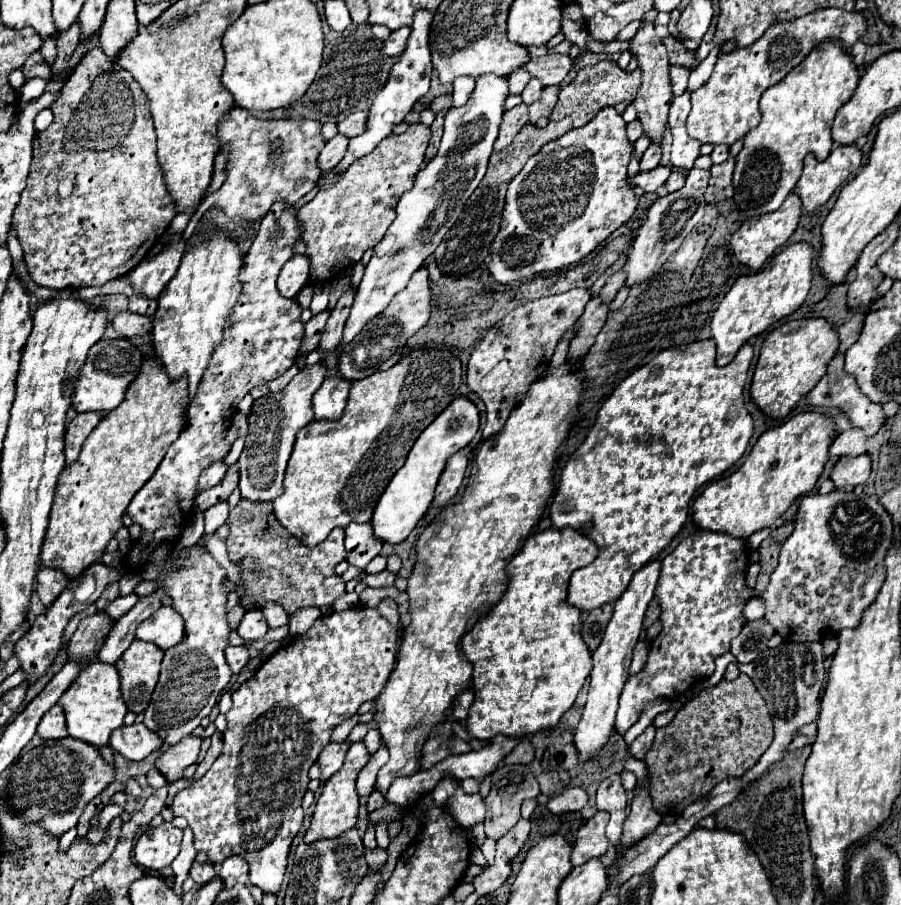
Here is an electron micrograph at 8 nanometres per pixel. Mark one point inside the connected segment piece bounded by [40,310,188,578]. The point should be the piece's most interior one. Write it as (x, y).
(119, 457)

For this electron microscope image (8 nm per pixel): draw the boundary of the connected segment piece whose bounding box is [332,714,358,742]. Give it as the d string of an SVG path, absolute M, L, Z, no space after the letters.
M354 714L352 718L348 718L348 720L344 720L342 724L338 724L338 726L334 728L334 732L332 732L332 740L334 740L334 742L344 742L344 740L348 738L350 730L352 730L356 724L358 724L358 714Z

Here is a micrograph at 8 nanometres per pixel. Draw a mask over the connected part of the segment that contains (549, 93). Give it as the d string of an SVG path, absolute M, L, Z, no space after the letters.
M546 86L546 88L542 90L540 100L530 106L530 122L532 122L532 124L534 124L538 118L548 116L548 114L554 110L554 106L556 106L556 102L558 102L558 92L560 92L560 86Z

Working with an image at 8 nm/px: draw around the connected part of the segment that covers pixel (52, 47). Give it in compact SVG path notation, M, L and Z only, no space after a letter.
M50 38L50 40L44 40L44 44L42 44L42 48L40 48L40 54L44 56L44 60L46 60L46 64L54 64L54 60L56 60L56 42Z

